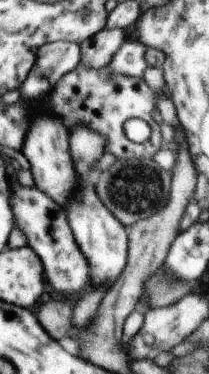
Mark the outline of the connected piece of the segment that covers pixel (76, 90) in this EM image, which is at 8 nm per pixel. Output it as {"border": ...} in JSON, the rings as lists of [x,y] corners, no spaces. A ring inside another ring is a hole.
{"border":[[[79,64],[77,69],[69,72],[55,92],[51,92],[44,105],[57,116],[68,130],[88,126],[106,138],[106,151],[118,159],[151,159],[165,147],[161,124],[153,119],[157,107],[157,97],[153,89],[143,78],[124,76],[112,72],[111,68],[97,69]],[[141,118],[151,125],[151,139],[143,143],[131,141],[125,133],[125,122]]]}

